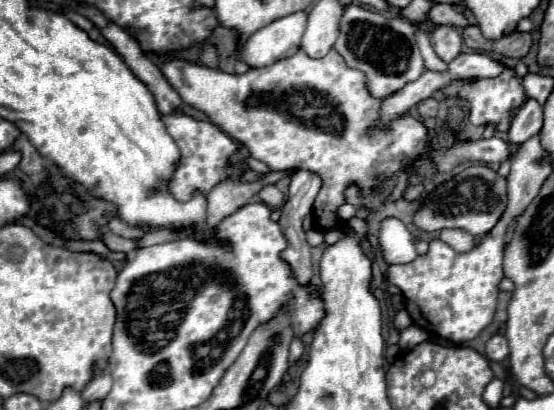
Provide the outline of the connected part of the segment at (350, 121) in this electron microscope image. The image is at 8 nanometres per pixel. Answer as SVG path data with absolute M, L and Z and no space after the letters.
M331 48L329 54L325 54L323 58L309 58L303 50L299 50L291 58L279 60L263 68L249 68L245 74L225 74L221 70L205 68L183 60L167 60L163 62L161 70L169 84L179 92L183 102L201 110L213 124L217 124L233 140L243 144L255 160L267 164L269 172L309 170L321 178L321 190L313 202L313 228L323 234L339 228L341 220L337 216L337 210L345 204L345 190L349 186L357 186L359 196L373 198L377 186L383 186L391 176L399 172L407 172L409 182L403 192L403 198L413 202L423 192L423 174L421 168L413 166L413 162L423 156L429 156L431 164L441 174L453 170L463 162L493 164L503 162L511 156L509 144L497 136L489 140L457 142L449 148L431 150L427 142L427 126L411 114L403 114L389 124L381 124L379 108L385 98L373 98L365 86L365 74L361 74L361 70L345 66L345 60L341 58L341 54L337 54L335 48Z

